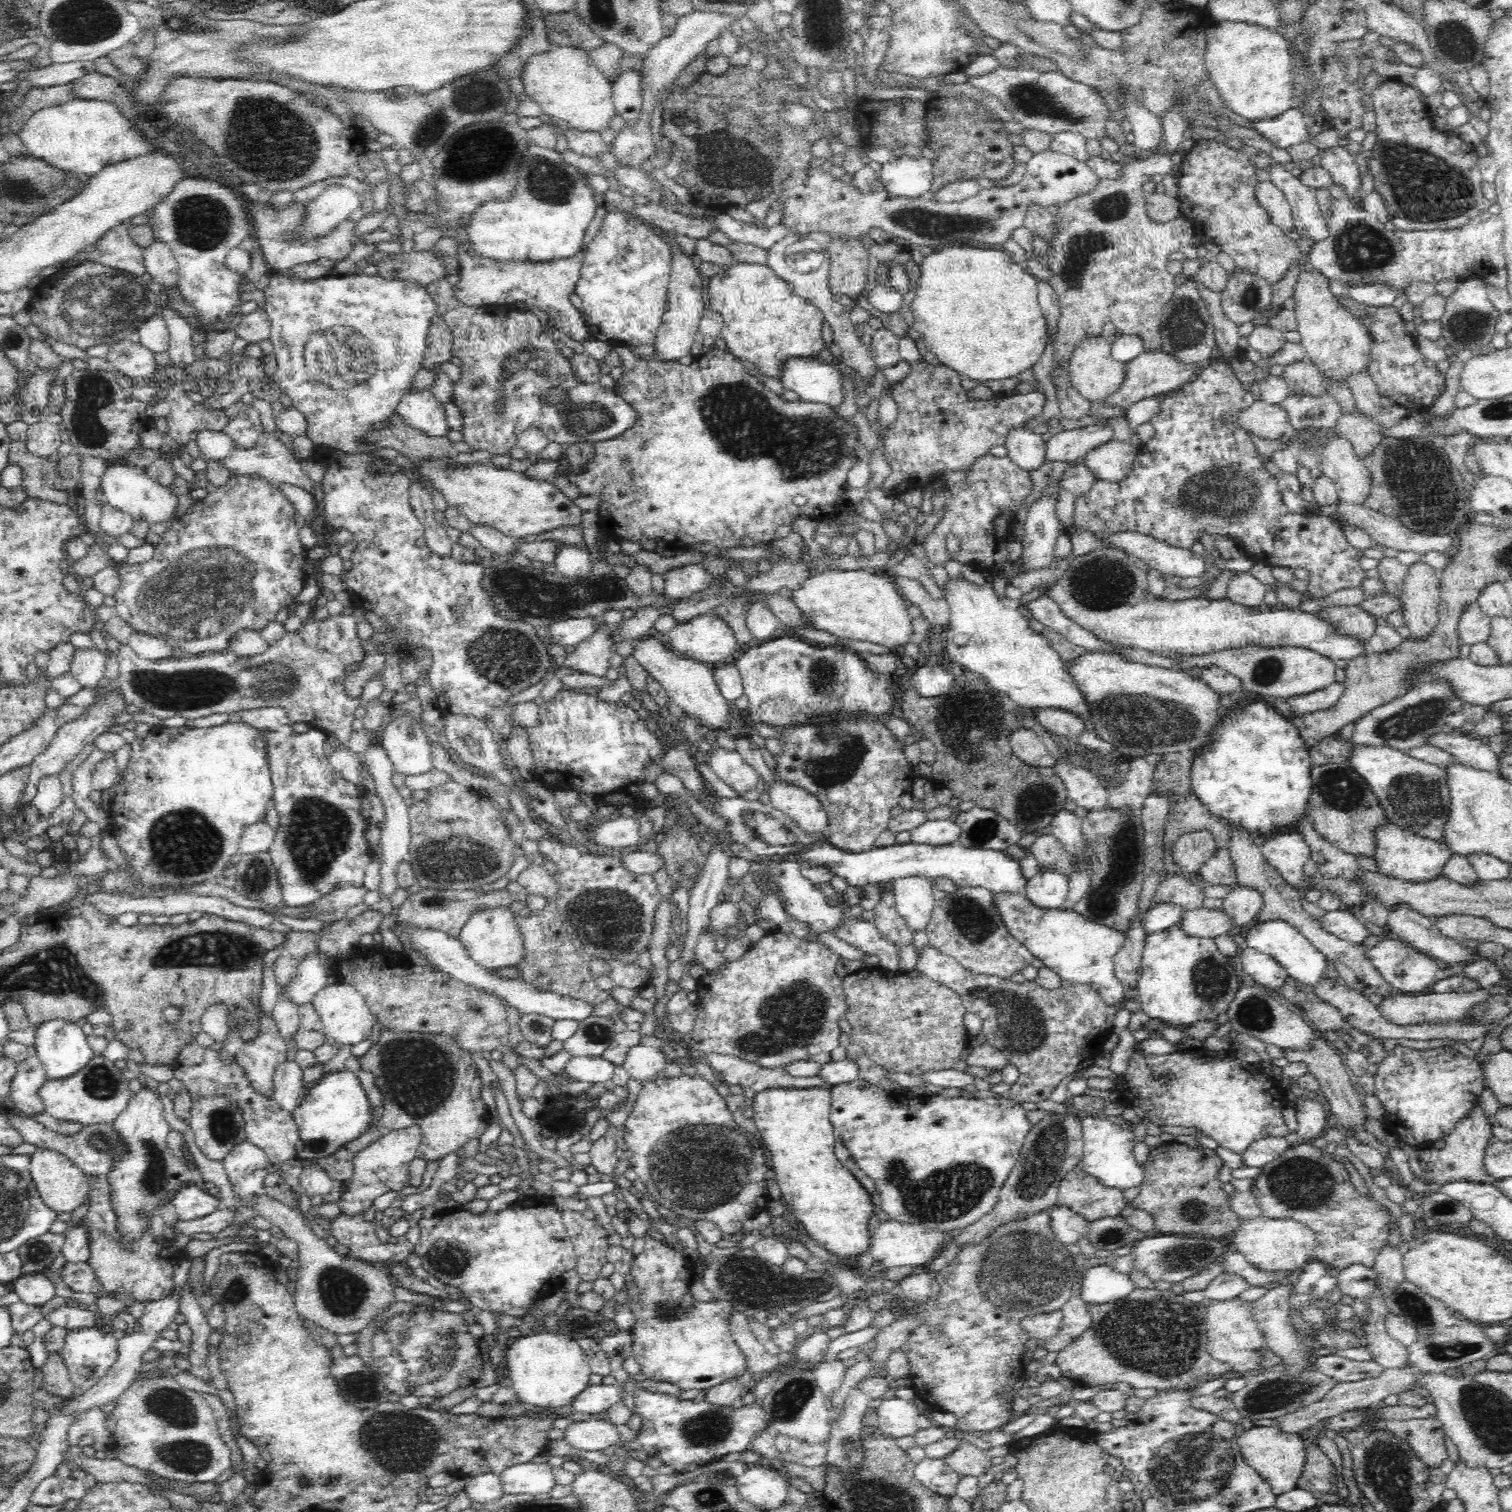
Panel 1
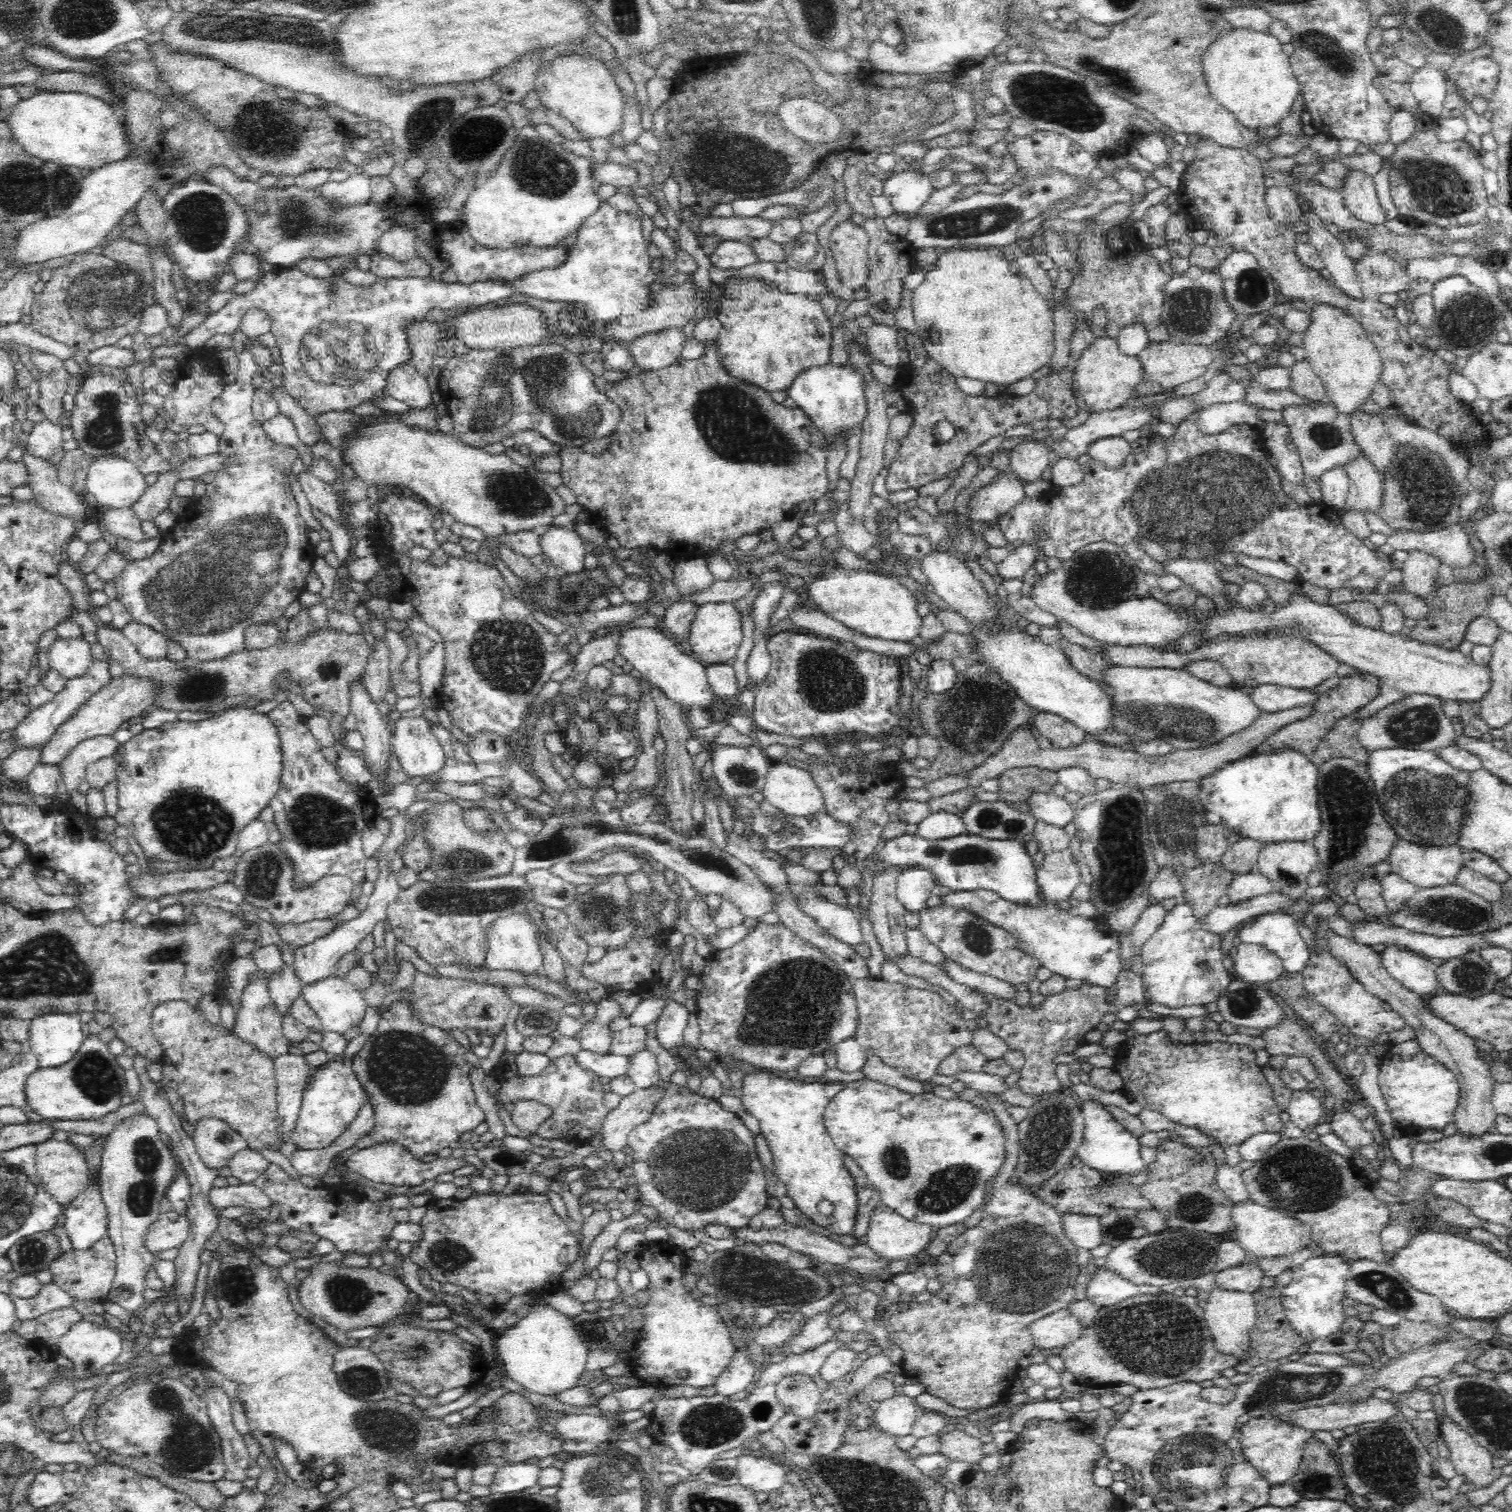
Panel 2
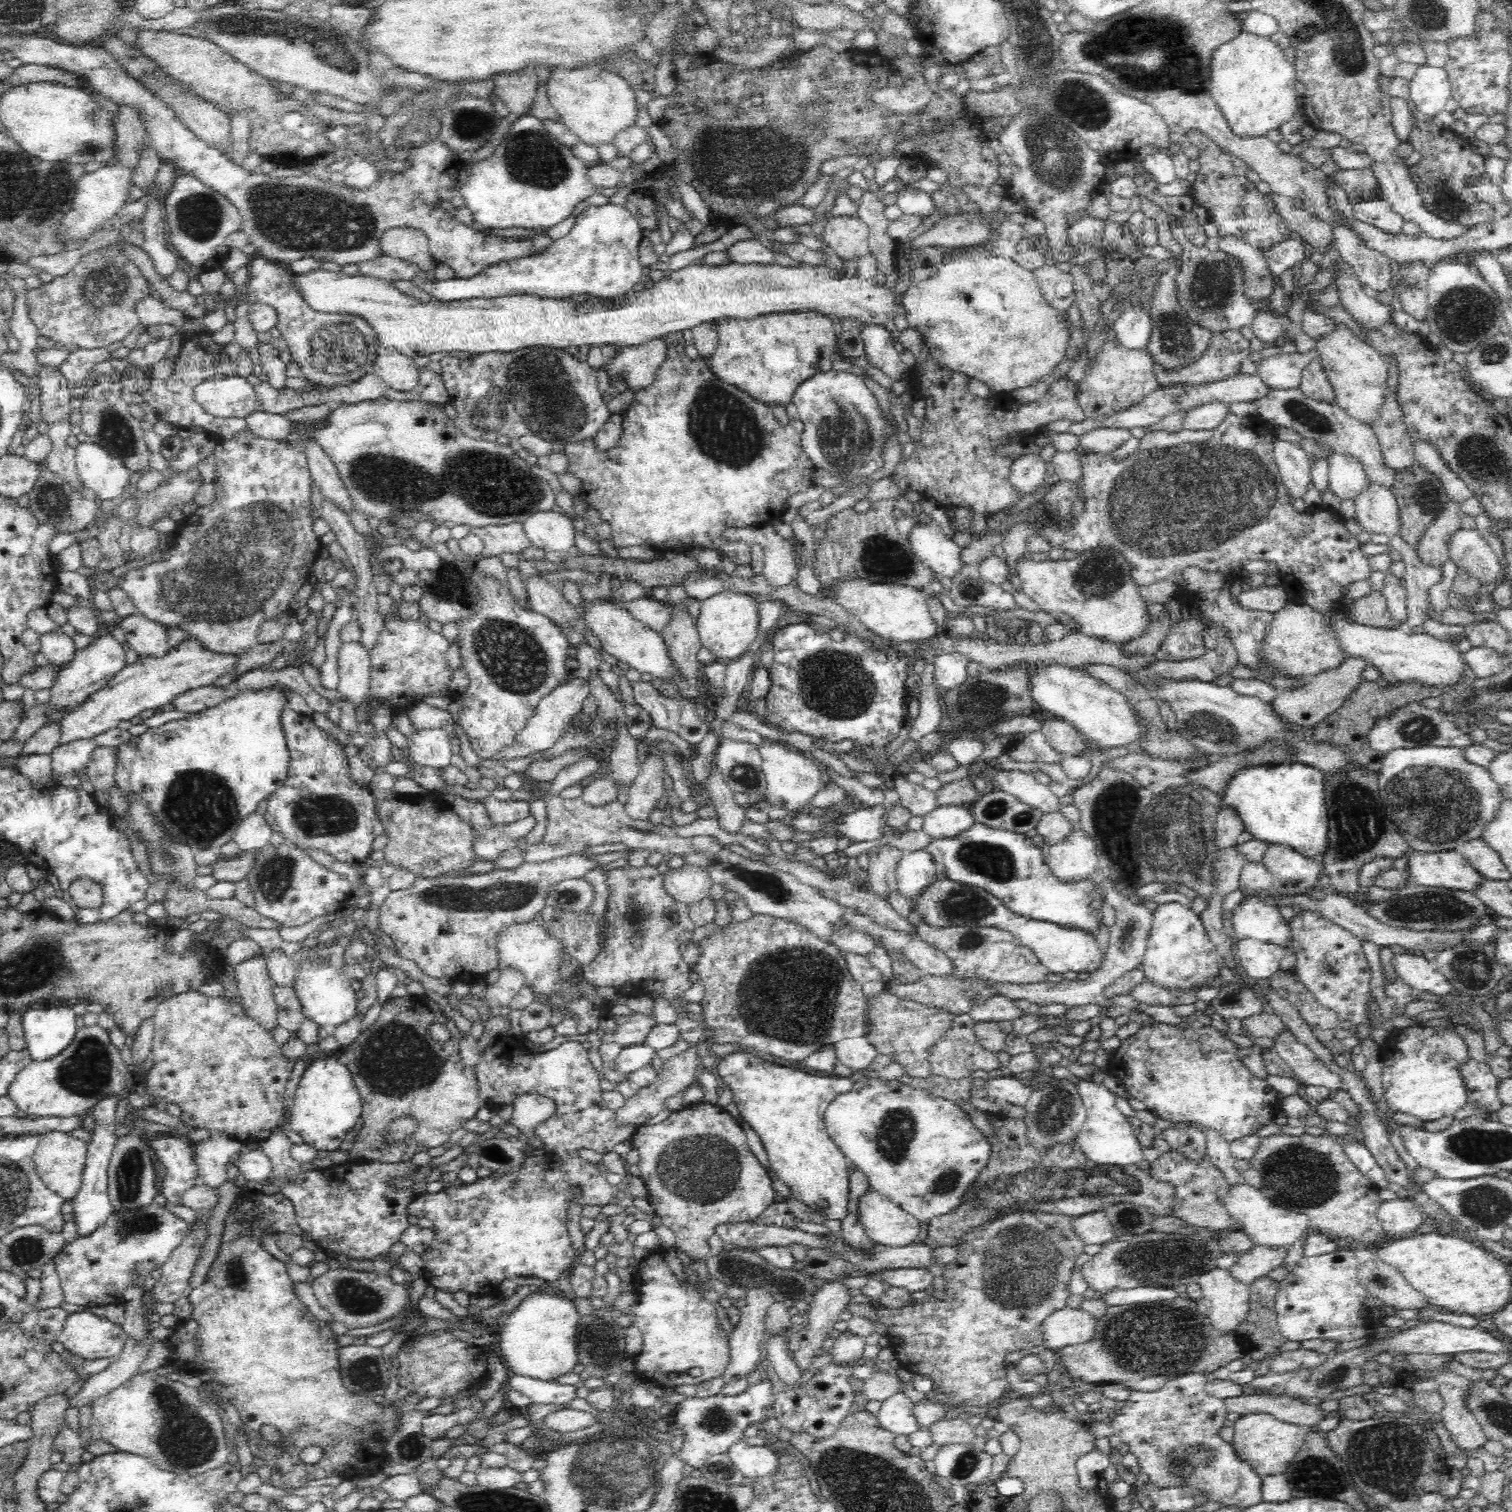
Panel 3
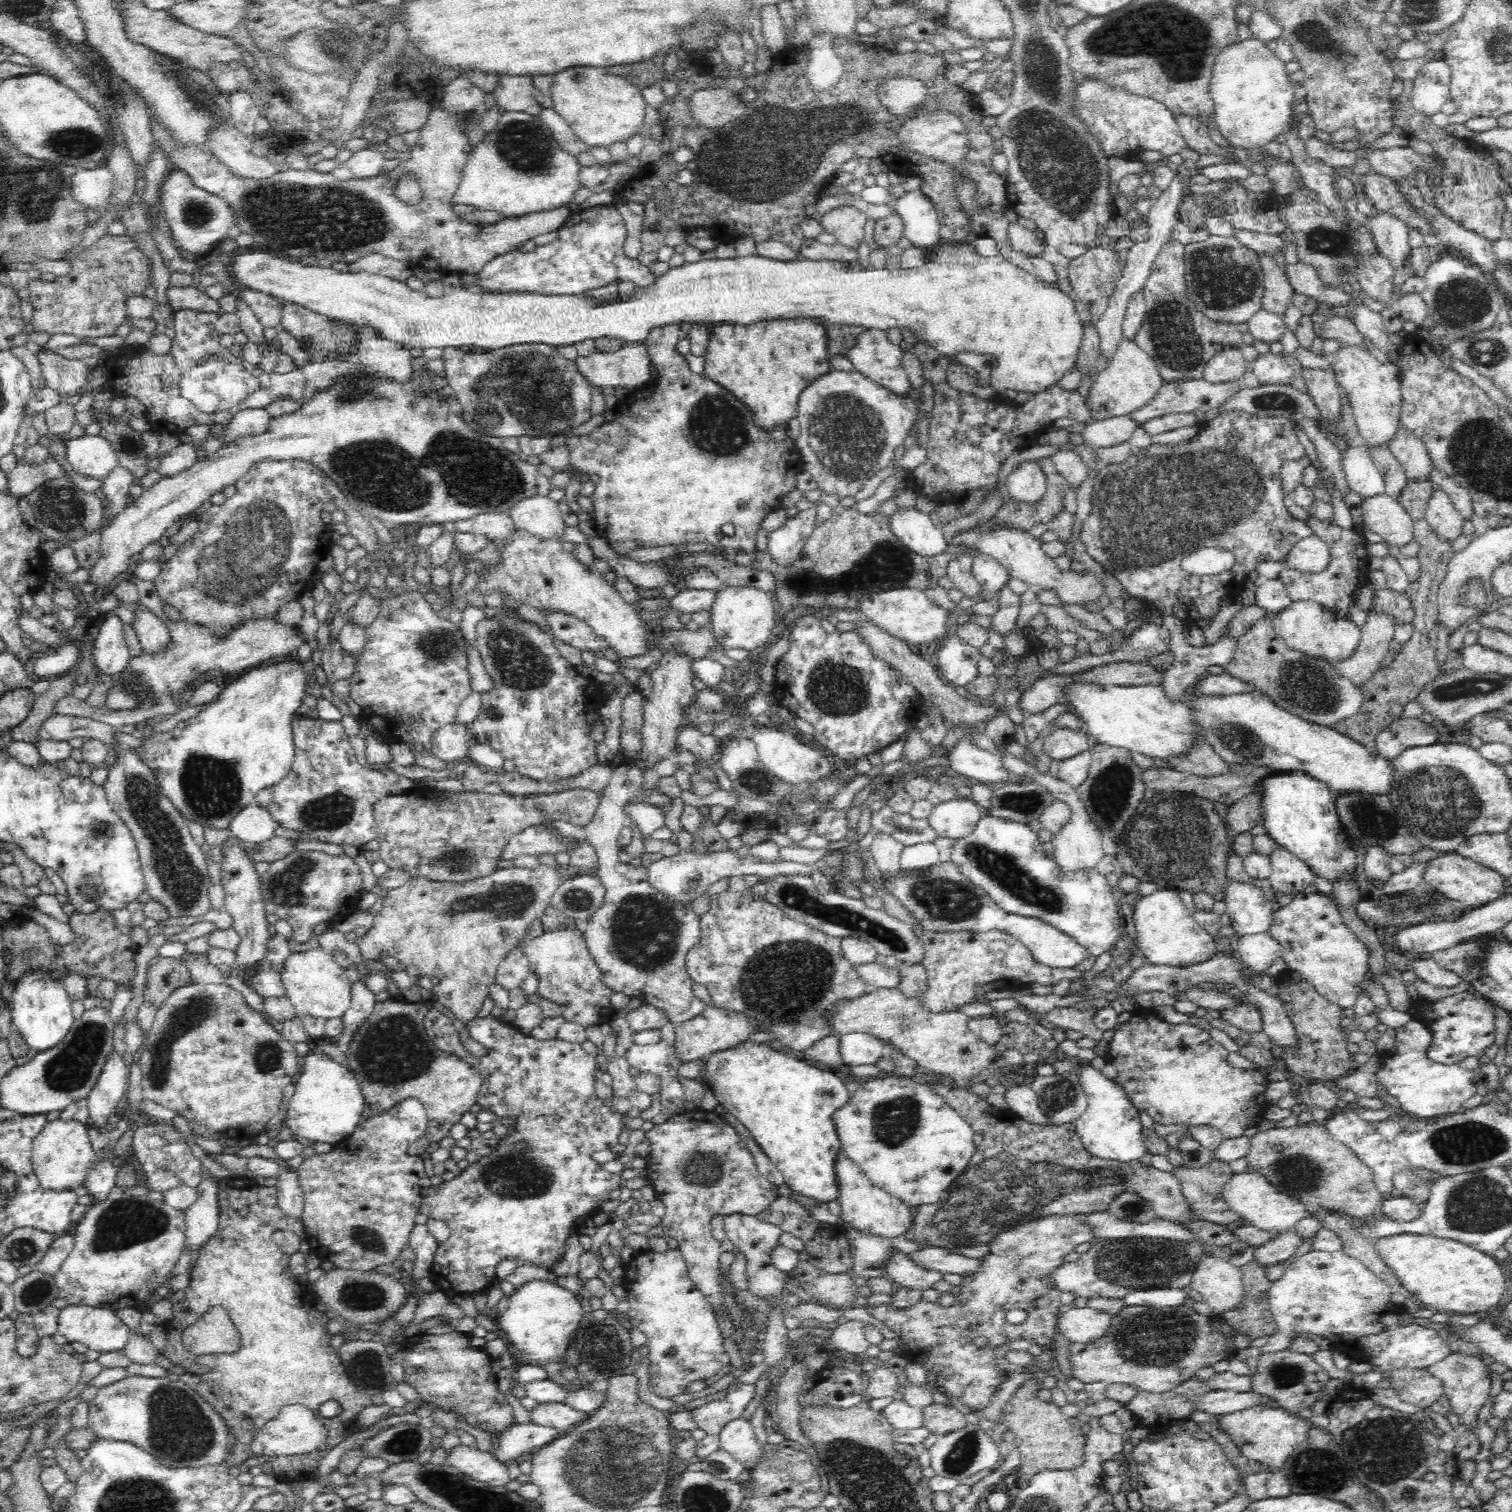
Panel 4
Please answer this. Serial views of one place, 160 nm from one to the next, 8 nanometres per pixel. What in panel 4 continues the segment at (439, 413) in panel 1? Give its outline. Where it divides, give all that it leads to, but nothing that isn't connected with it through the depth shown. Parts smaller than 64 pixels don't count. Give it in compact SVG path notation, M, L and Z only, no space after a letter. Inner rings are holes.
M366 326L358 327L358 356L360 362L372 372L387 376L396 384L412 380L413 357L410 351L395 342L380 338L375 330Z

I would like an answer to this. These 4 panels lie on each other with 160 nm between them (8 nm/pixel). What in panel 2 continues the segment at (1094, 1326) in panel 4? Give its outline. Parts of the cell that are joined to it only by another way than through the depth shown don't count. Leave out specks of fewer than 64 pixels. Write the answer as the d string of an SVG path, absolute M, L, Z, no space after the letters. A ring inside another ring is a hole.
M1066 1308L1033 1320L1029 1326L1036 1348L1065 1347L1080 1338L1082 1328L1079 1320Z

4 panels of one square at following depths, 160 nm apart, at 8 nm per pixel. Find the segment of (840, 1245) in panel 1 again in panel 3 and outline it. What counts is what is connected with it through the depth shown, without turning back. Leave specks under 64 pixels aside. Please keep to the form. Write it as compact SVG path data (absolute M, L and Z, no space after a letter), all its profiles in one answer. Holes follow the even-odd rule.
M742 1051L718 1059L715 1069L732 1091L744 1122L760 1136L771 1170L789 1186L791 1196L812 1209L824 1199L829 1203L823 1210L826 1221L844 1221L849 1208L850 1163L832 1141L823 1118L834 1098L853 1089L855 1078L812 1076L801 1068L774 1066Z

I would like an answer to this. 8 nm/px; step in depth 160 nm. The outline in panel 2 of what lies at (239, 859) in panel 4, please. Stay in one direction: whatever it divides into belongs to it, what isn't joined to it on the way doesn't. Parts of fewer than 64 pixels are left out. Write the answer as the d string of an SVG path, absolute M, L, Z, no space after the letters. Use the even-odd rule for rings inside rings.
M260 970L248 980L240 998L240 1008L235 1018L233 1035L243 1044L249 1044L251 1048L263 1054L270 1061L288 1054L290 1042L282 1032L282 1016L274 1006L267 987L268 974Z

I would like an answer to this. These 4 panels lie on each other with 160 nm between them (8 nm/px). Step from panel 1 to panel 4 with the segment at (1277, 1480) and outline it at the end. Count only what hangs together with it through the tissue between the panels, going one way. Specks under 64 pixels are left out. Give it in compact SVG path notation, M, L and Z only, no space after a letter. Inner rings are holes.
M1260 1404L1242 1412L1220 1415L1217 1426L1230 1435L1231 1440L1252 1467L1263 1466L1278 1471L1286 1464L1294 1449L1306 1442L1313 1424L1310 1419L1291 1414L1285 1409L1270 1408Z

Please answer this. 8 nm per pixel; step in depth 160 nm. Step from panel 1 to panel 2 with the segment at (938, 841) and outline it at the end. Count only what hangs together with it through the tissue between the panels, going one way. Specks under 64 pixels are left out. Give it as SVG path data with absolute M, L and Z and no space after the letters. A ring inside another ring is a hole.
M931 812L917 825L916 834L926 840L944 840L944 838L954 838L965 834L960 814Z

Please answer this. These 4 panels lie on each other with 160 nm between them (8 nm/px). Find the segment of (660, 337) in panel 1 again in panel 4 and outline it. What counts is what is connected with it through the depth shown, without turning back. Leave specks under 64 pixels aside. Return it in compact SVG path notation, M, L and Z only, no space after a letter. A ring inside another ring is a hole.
M622 343L618 350L612 352L594 352L588 356L577 356L578 372L582 373L592 386L601 386L612 391L616 386L620 388L637 389L644 387L652 380L650 372L650 351L646 345Z

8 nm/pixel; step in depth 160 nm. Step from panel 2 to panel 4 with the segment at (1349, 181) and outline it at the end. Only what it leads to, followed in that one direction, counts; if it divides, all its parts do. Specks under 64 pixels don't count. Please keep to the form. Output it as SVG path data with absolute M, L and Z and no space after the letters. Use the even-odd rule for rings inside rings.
M1378 211L1368 216L1366 227L1370 230L1371 239L1382 256L1386 256L1392 268L1400 270L1410 263L1411 246L1408 232L1412 229L1406 221L1386 211Z

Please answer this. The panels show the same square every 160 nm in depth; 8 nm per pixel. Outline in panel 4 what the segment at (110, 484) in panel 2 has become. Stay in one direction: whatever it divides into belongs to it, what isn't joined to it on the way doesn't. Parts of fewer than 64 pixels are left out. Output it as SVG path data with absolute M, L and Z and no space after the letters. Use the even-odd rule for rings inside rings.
M84 434L69 439L66 458L78 474L102 483L120 466L112 445L100 435Z

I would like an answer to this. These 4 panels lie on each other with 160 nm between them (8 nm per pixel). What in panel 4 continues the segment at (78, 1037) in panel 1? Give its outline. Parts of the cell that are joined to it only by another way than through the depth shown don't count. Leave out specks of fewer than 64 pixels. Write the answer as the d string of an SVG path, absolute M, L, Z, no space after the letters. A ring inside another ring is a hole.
M30 972L18 982L18 986L12 992L9 1008L12 1025L24 1037L29 1050L46 1052L64 1040L75 1021L71 1002L68 999L64 983L60 980L53 980L47 974Z

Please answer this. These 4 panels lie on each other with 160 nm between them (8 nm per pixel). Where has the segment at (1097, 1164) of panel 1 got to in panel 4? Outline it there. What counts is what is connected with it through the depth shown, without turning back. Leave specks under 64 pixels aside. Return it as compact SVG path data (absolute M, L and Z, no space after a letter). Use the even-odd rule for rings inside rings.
M1078 1062L1075 1071L1087 1097L1088 1109L1076 1122L1073 1122L1084 1149L1091 1156L1106 1161L1125 1163L1139 1161L1147 1153L1142 1139L1140 1112L1132 1105L1124 1088L1093 1068L1090 1062Z

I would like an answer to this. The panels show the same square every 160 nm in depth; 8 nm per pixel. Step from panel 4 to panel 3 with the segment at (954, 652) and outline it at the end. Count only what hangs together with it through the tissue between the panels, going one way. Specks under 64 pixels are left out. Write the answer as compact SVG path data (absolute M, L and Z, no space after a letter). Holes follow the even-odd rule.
M948 654L941 655L934 659L934 677L933 681L937 688L943 692L960 686L967 675L967 665L964 655Z

